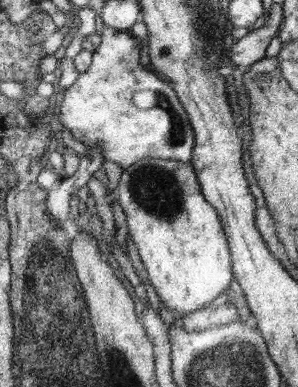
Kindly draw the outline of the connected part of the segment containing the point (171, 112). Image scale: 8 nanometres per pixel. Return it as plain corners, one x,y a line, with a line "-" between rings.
104,27
101,43
92,52
90,67
80,73
78,79
68,89
64,89
63,102
59,110
59,121
69,129
75,140
85,146
100,146
104,160
119,164
127,170
132,164
143,159
163,158
187,164
191,160
193,129
187,110
169,81
141,66
141,48
133,36
125,31

